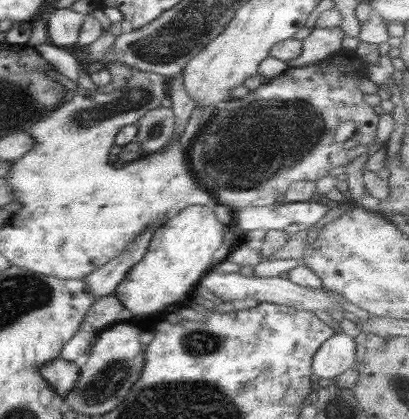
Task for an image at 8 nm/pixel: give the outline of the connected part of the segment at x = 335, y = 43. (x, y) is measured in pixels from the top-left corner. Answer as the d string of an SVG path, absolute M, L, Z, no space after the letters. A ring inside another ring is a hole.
M339 27L330 29L312 28L311 32L301 40L301 52L298 57L286 61L288 68L306 67L320 61L345 45L344 35Z

